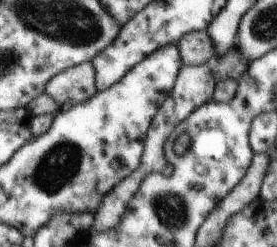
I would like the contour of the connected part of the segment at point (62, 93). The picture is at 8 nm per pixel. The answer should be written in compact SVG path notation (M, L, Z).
M84 62L57 73L45 85L44 90L46 95L50 95L50 97L54 99L58 113L68 111L68 109L74 107L74 105L78 105L90 99L97 92L95 77L95 69L92 62Z

